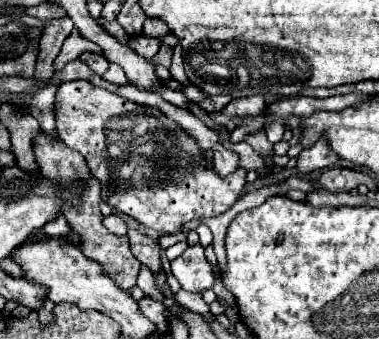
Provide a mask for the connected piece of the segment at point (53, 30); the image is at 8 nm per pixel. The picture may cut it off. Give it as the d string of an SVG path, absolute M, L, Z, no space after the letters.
M68 16L46 20L46 26L40 36L40 54L38 54L38 64L36 64L36 72L34 72L34 80L38 80L40 86L52 78L52 74L54 74L52 62L60 54L62 42L66 40L66 36L72 30L74 30L74 24Z

